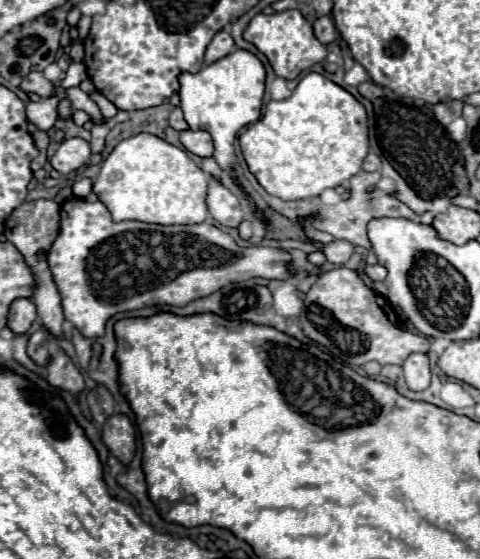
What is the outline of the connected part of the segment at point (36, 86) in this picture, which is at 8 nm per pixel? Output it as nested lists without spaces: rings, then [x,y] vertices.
[[[30,72],[30,74],[22,80],[20,88],[22,88],[24,92],[34,92],[34,94],[44,96],[44,98],[52,96],[52,92],[54,92],[52,82],[50,82],[50,80],[46,80],[42,72]]]

